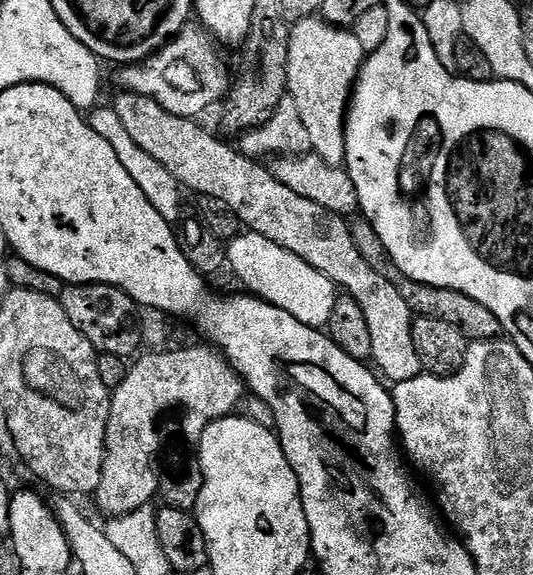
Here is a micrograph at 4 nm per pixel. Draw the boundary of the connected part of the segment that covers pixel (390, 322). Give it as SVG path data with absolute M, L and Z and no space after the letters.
M119 91L117 95L112 107L120 114L120 122L124 122L132 142L136 142L140 150L152 154L152 158L156 158L183 189L191 188L198 196L220 198L220 202L236 210L240 222L249 231L262 234L292 251L326 275L345 295L360 302L360 310L364 310L364 319L368 321L368 331L372 333L373 367L391 385L423 375L420 354L416 354L412 342L415 313L410 311L408 302L400 298L400 290L360 258L360 250L356 250L356 242L352 242L350 225L343 217L332 210L324 210L324 206L316 206L316 202L308 202L308 198L300 198L300 194L288 190L284 182L276 179L269 167L262 165L265 163L245 156L237 147L230 145L229 148L208 129L201 128L198 122L168 114L160 102L144 98L144 94Z

